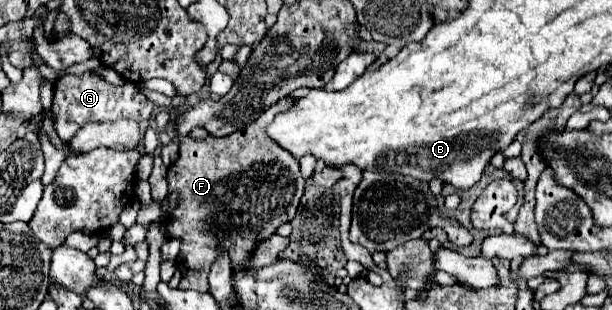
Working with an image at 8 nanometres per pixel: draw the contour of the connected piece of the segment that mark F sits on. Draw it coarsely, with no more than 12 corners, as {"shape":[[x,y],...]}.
{"shape":[[277,101],[227,137],[179,141],[181,289],[207,291],[215,249],[245,267],[295,217],[299,159],[267,135]]}

